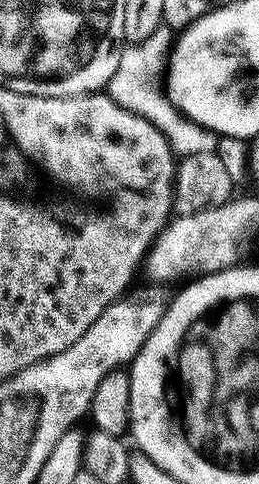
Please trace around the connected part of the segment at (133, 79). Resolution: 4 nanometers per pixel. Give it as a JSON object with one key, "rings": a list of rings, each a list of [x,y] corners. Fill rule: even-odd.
{"rings":[[[157,35],[144,39],[139,44],[126,46],[122,50],[120,64],[108,81],[107,93],[121,107],[143,116],[149,123],[156,125],[165,135],[165,139],[171,143],[176,156],[185,158],[195,153],[217,151],[218,136],[182,115],[164,92],[157,93],[153,90],[153,73],[159,72],[160,69],[162,72],[165,65],[164,59],[169,49],[168,41],[166,43],[161,38],[162,36]]]}

